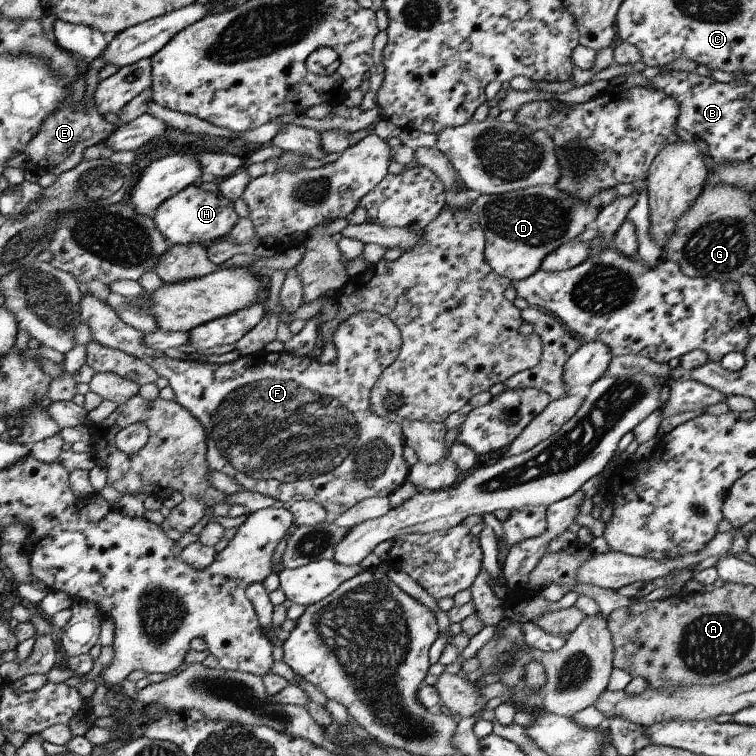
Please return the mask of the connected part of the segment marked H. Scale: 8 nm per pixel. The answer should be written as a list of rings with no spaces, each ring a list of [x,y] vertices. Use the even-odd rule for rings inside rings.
[[[190,184],[164,200],[151,213],[151,217],[156,229],[165,240],[171,241],[174,245],[211,242],[229,232],[238,221],[238,216],[233,211],[233,203],[221,194],[203,191],[197,184]]]

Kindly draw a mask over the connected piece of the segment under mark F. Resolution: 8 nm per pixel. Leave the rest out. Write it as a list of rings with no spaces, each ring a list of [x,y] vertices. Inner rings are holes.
[[[85,293],[80,297],[78,302],[78,313],[80,322],[85,322],[90,330],[90,336],[93,341],[98,342],[101,346],[109,347],[125,354],[137,357],[145,361],[158,376],[163,376],[167,379],[168,386],[174,392],[173,400],[180,404],[184,409],[189,411],[191,416],[194,416],[203,427],[206,436],[206,451],[205,460],[210,470],[219,471],[223,474],[234,478],[243,490],[259,492],[263,496],[271,496],[273,500],[283,502],[297,501],[313,501],[321,505],[327,514],[327,519],[333,522],[343,511],[350,509],[355,503],[368,499],[369,497],[387,497],[389,494],[399,488],[407,478],[409,466],[405,463],[401,452],[403,452],[404,440],[400,425],[396,422],[388,421],[386,418],[381,418],[370,411],[368,403],[368,394],[375,380],[382,370],[385,370],[391,362],[397,358],[401,339],[399,329],[396,328],[387,317],[375,311],[359,311],[351,316],[348,316],[340,325],[335,325],[331,335],[331,342],[335,349],[334,361],[330,363],[320,363],[311,358],[311,356],[292,355],[281,351],[278,353],[270,353],[266,350],[259,350],[251,355],[241,355],[236,360],[222,365],[198,363],[197,361],[185,361],[170,359],[162,355],[161,351],[154,351],[147,348],[143,344],[142,332],[134,329],[132,326],[125,324],[114,311],[114,308],[107,302],[101,301],[91,293]]]

